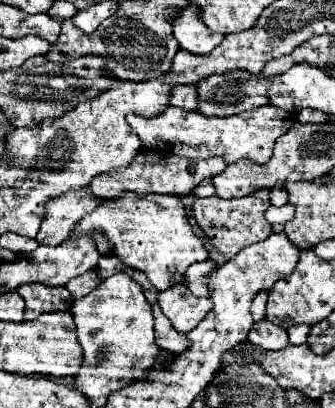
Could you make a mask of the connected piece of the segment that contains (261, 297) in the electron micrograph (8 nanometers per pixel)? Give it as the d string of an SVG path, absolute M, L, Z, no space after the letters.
M260 292L260 294L256 294L256 298L252 302L252 318L256 322L260 322L264 318L264 314L266 314L266 298L268 298L268 294Z

